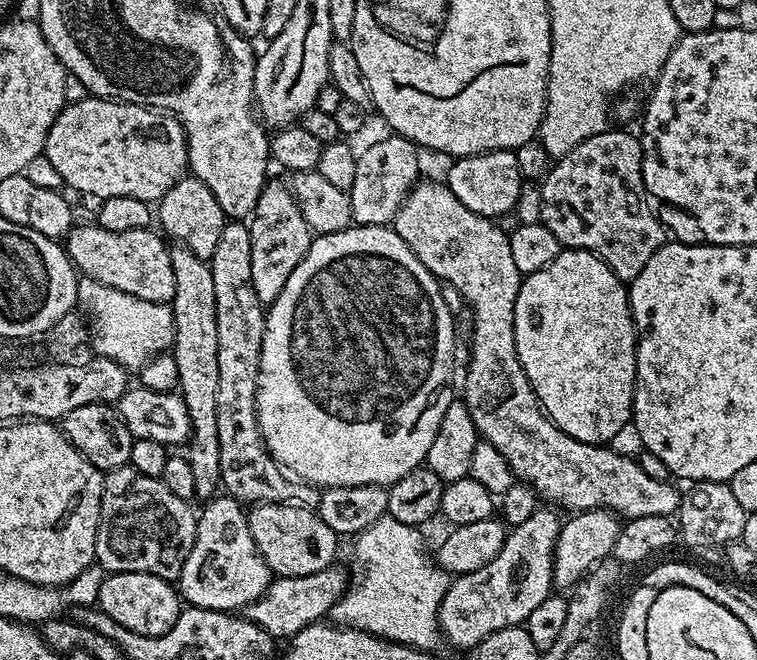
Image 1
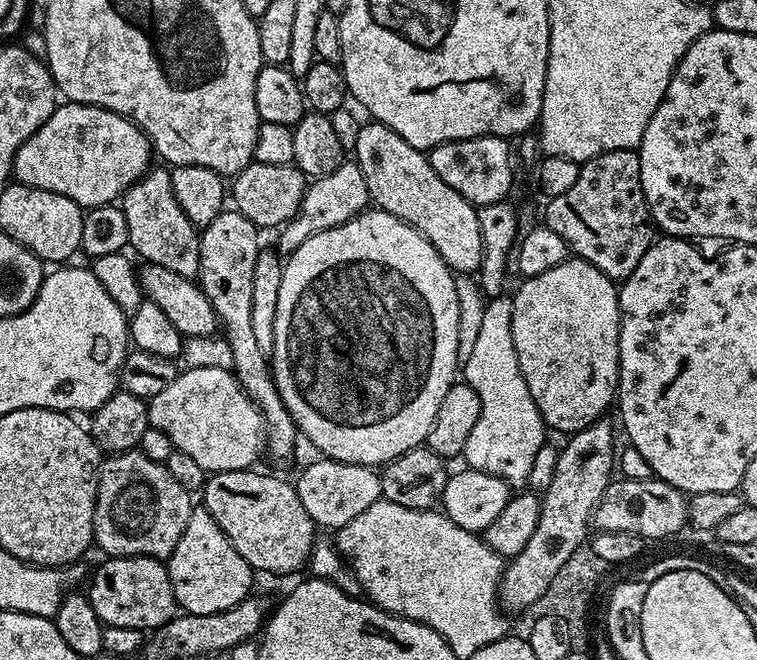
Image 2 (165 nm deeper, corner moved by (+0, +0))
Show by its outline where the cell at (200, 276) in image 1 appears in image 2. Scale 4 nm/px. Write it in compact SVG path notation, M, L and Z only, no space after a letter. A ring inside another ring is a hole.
M167 171L155 172L132 185L122 197L128 243L133 249L136 247L143 261L166 266L166 270L174 270L174 274L195 281L200 274L200 232L190 218L182 214L182 206L178 206L174 198L171 175Z

